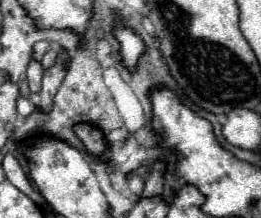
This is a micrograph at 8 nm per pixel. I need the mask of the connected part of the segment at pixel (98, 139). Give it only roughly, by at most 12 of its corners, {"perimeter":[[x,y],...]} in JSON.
{"perimeter":[[88,123],[74,127],[92,155],[106,151],[104,135]]}

